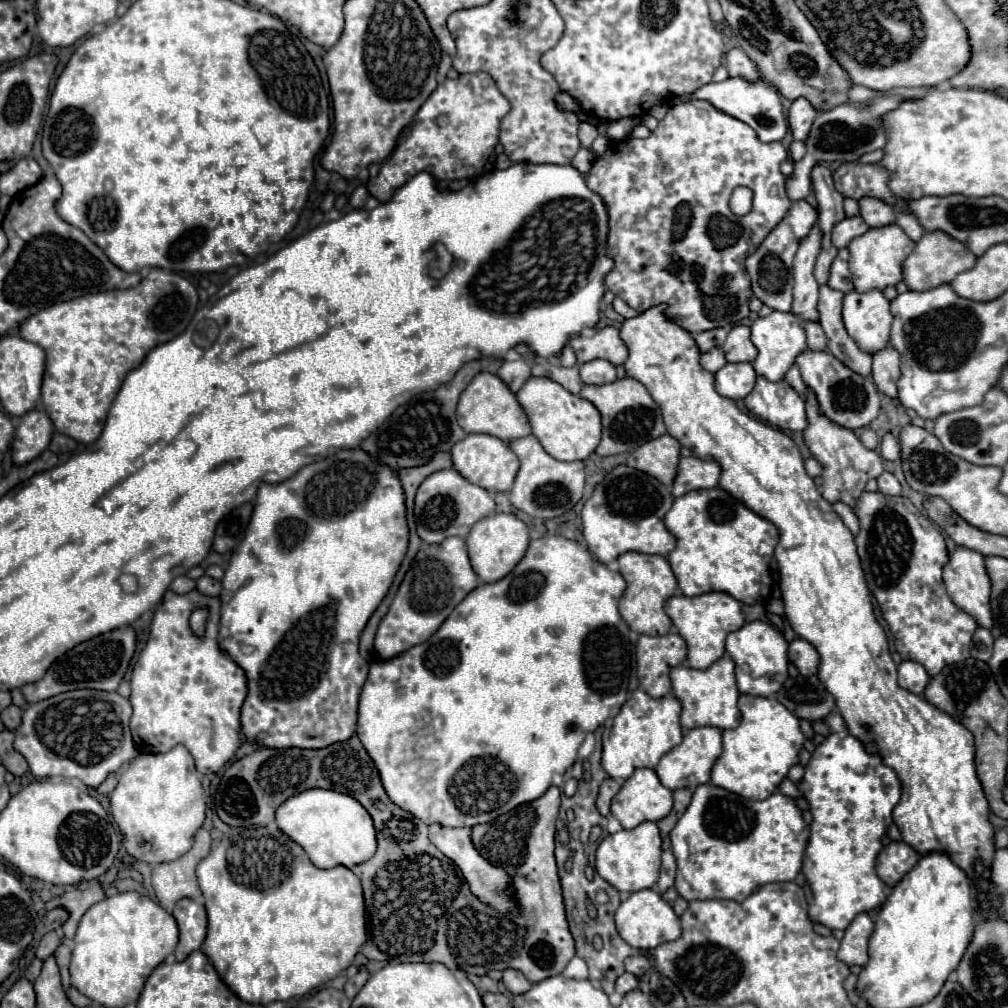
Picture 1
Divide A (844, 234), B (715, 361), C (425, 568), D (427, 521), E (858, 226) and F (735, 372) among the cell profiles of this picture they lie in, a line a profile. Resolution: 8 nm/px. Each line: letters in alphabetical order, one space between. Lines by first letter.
A E
B
C
D
F

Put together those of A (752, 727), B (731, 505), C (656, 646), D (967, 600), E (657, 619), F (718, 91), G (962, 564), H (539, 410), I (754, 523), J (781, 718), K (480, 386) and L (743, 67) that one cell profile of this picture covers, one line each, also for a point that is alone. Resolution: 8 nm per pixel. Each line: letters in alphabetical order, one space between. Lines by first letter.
A J
B I
C
D G
E
F
H
K
L

